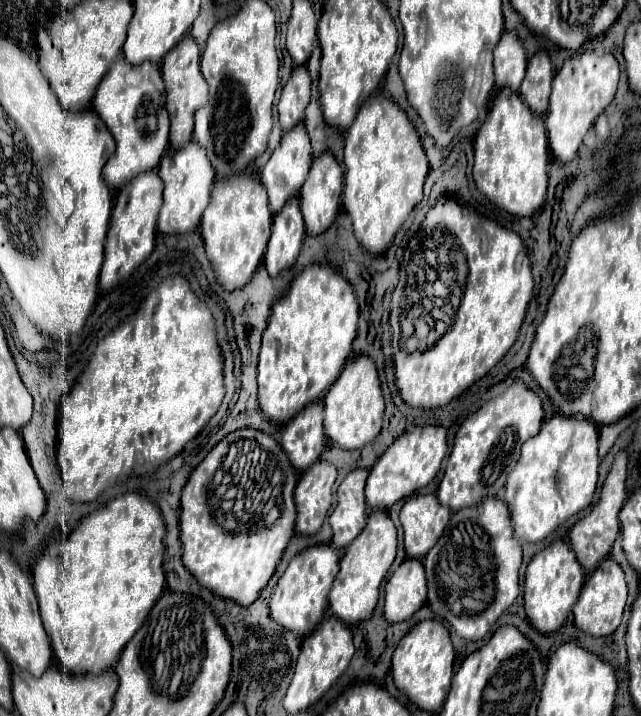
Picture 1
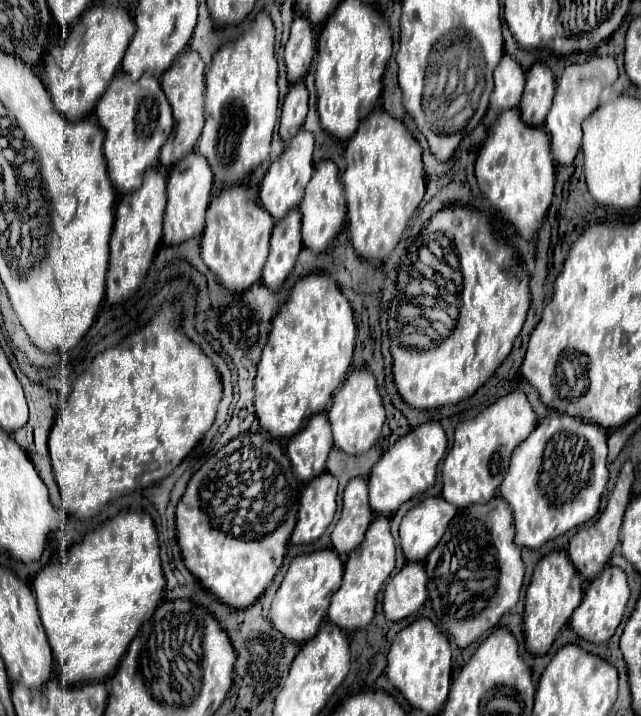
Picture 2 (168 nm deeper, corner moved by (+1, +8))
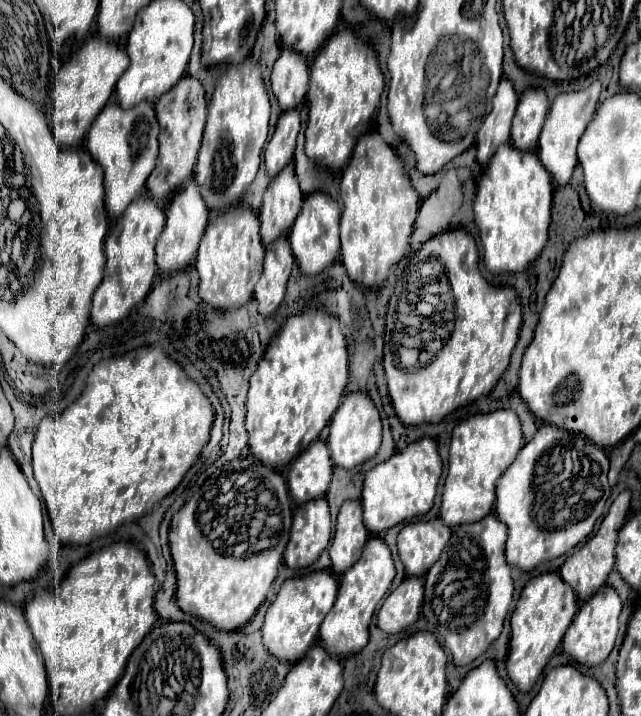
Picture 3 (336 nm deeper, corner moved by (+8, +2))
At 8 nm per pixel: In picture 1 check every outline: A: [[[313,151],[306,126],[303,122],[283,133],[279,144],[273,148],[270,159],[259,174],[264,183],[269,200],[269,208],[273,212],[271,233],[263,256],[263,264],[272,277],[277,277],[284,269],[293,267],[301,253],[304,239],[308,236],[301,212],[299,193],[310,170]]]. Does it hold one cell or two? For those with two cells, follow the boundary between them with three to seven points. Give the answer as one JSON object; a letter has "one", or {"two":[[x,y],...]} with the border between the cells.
{"A":{"two":[[298,197],[296,195],[292,196],[273,215]]}}

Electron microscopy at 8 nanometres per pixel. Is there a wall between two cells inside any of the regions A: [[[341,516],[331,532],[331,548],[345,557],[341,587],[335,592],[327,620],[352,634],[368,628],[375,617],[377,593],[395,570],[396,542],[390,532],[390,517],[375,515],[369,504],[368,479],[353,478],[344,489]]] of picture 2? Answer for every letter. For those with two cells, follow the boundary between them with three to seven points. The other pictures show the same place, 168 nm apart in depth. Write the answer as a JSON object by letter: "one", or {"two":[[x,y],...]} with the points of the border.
{"A":{"two":[[375,515],[366,528],[365,537],[362,542],[344,556]]}}

